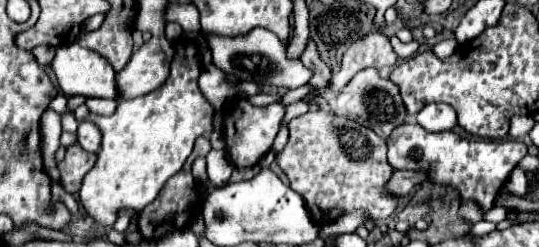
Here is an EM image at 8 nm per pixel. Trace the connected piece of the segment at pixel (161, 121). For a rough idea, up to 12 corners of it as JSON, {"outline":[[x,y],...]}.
{"outline":[[176,39],[162,87],[100,125],[80,203],[138,213],[182,169],[214,109],[198,49]]}

